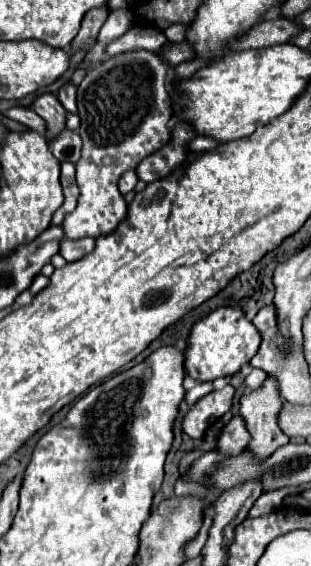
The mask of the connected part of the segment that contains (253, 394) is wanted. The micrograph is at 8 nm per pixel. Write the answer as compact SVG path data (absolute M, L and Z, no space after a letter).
M267 375L259 389L247 391L241 397L239 415L247 421L247 429L253 437L249 447L259 457L267 457L279 445L289 443L289 437L285 437L285 433L281 433L281 427L277 425L277 411L281 411L281 405L283 397L273 375Z

